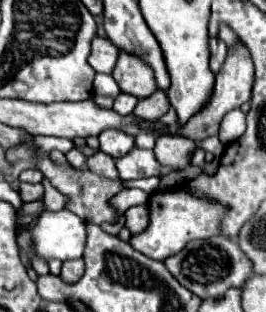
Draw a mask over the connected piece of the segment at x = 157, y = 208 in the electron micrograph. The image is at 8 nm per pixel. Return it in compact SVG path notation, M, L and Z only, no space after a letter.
M182 187L152 193L148 205L150 205L150 225L144 233L132 237L130 245L150 259L164 261L166 257L178 253L188 241L220 235L220 217L224 213L222 207L210 199L204 201L196 199L190 193L182 191Z

